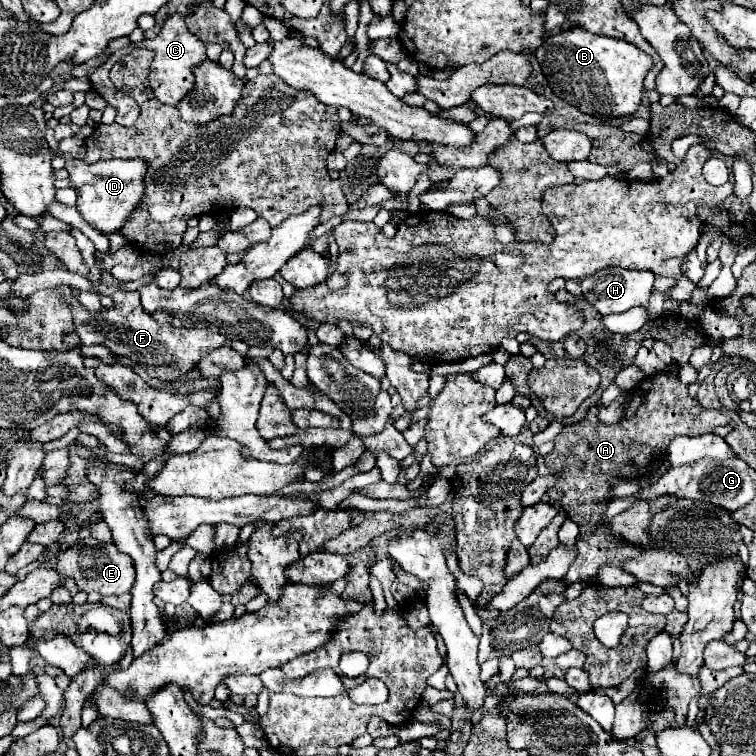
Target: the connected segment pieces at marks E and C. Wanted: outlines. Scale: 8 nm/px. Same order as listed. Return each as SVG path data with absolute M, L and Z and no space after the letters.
M78 542L76 546L58 554L58 572L60 576L64 574L64 576L74 578L82 592L86 594L98 592L102 596L130 592L136 578L132 558L128 554L122 554L114 544L98 544L90 548L86 542Z
M170 16L164 22L158 36L152 40L146 40L141 45L154 50L154 60L152 60L148 76L154 95L162 104L176 106L184 98L184 94L192 90L192 80L194 80L192 68L194 68L194 64L198 64L200 60L206 60L204 42L196 40L196 36L192 36L192 32L188 32L182 16Z

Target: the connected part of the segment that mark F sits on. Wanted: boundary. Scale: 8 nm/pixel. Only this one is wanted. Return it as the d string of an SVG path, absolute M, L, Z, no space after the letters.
M60 286L58 292L62 296L68 296L72 300L72 314L76 320L76 332L84 346L100 344L110 348L114 354L132 358L134 362L142 364L152 378L176 382L184 374L188 374L192 368L200 364L200 360L210 354L212 350L226 344L226 336L212 334L202 328L174 328L170 324L158 324L140 304L138 292L124 292L122 302L116 304L116 308L108 308L104 314L86 312L80 302L72 296L70 286Z

